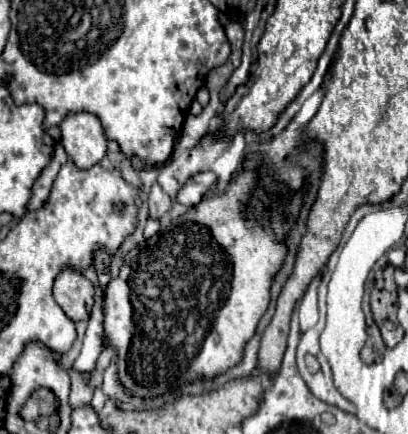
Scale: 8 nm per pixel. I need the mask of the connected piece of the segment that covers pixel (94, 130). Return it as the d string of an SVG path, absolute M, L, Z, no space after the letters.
M73 112L61 122L61 144L79 168L97 164L107 152L107 136L95 114Z

